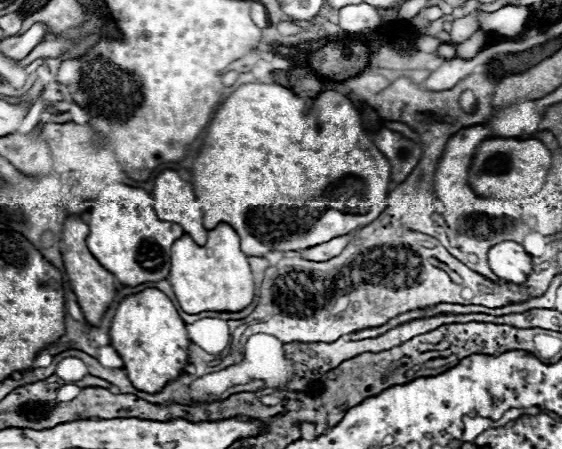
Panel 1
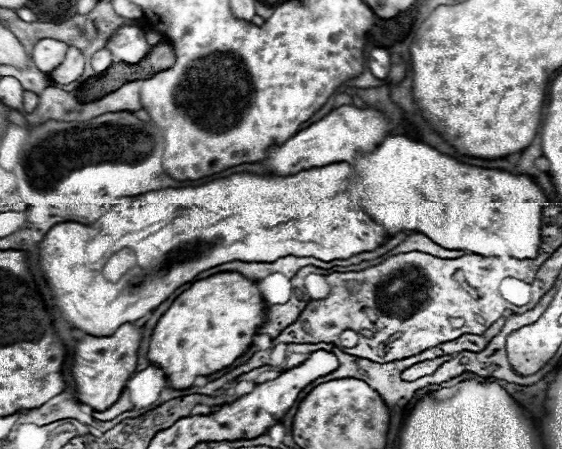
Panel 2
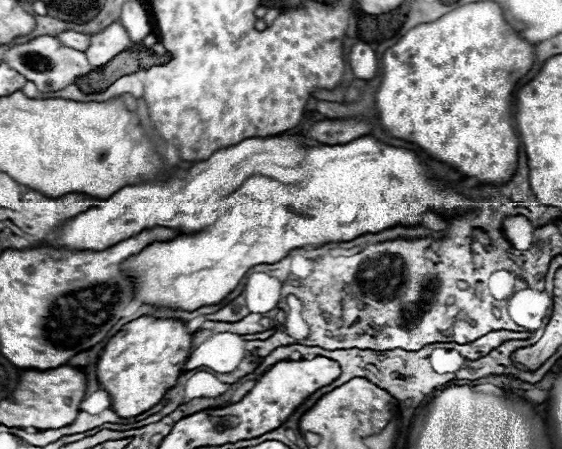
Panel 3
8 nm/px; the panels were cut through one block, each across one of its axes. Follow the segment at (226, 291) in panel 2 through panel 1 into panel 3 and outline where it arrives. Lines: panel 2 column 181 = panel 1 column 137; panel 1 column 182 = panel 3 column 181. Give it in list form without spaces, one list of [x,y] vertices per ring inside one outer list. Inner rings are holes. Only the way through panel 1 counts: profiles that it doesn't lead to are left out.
[[[142,316],[122,326],[104,346],[98,364],[96,378],[100,388],[104,388],[112,400],[110,410],[120,418],[132,418],[154,404],[158,404],[168,388],[176,384],[176,378],[182,374],[182,368],[190,356],[192,336],[186,332],[182,320],[164,320]]]

